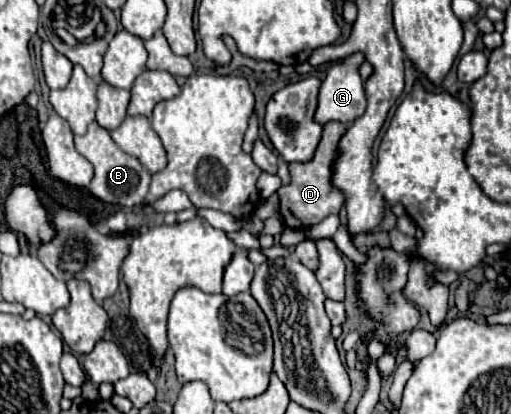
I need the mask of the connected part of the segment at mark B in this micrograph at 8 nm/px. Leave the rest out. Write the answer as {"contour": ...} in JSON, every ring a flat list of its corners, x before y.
{"contour":[[93,122,87,130,87,134,83,136,75,136,75,148,79,154,83,154,95,168,95,178,89,184,89,190,93,196,109,202,109,204,119,204,119,206,139,206,147,192,149,192,149,180,151,174,139,164,137,158,121,152,117,148,117,144,111,140,109,132,105,128,101,128,97,122]]}

